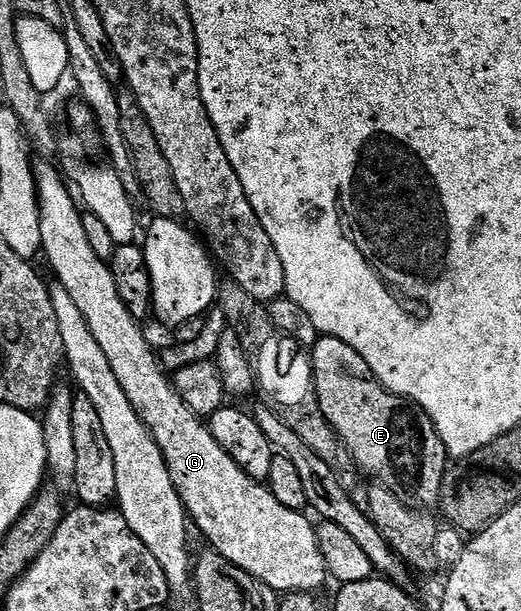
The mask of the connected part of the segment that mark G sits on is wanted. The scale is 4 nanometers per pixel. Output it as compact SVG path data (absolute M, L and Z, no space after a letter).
M42 160L37 163L36 177L38 179L38 207L40 208L40 240L42 241L42 254L54 272L57 285L72 296L76 308L84 315L92 337L100 343L104 357L112 367L116 380L120 380L120 388L124 388L124 396L132 400L132 408L140 416L140 420L152 432L160 452L164 456L166 466L174 481L176 492L182 497L182 504L191 523L198 525L198 530L207 538L209 545L220 556L224 556L236 568L248 572L254 577L255 582L265 589L275 592L318 592L321 586L328 582L324 556L320 552L318 532L315 523L309 522L301 510L284 508L276 496L272 496L270 487L252 480L250 476L238 467L236 460L216 444L209 425L198 417L188 404L176 392L171 375L164 369L159 355L154 354L146 334L142 331L143 323L132 316L130 309L124 304L120 296L118 278L114 275L110 262L100 260L96 256L92 244L88 244L88 235L84 232L82 223L83 211L76 201L75 195L70 195L68 187L62 183L58 170L49 161Z

